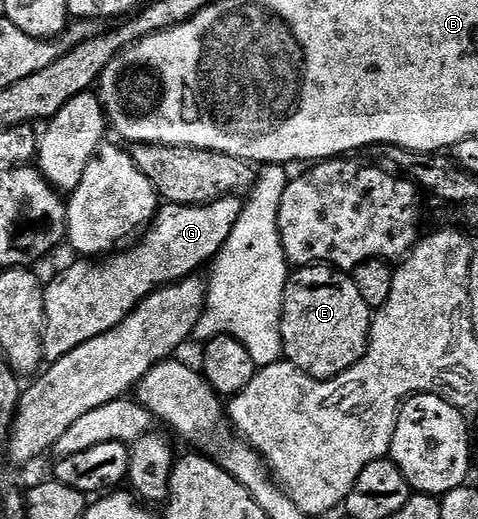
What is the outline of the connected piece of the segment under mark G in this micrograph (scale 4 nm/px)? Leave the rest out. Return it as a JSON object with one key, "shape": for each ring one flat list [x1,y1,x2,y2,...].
{"shape":[[228,195,213,203,204,203,194,207,165,203,154,215,153,222,144,228,143,234,140,236,141,243,134,242,128,249,118,250,100,261,77,261,81,263,59,272,50,283,44,284,46,321,43,340,44,358,49,361,58,359,71,353,71,349,79,349,79,345,83,345,103,333,113,331,115,325,123,322,125,316,130,315,157,288,168,287,169,284,178,283,181,279,196,276,200,272,197,270,204,263,212,264,223,249,224,243,231,236,231,231,235,227,236,221,239,220,242,206,242,200,235,195]]}

